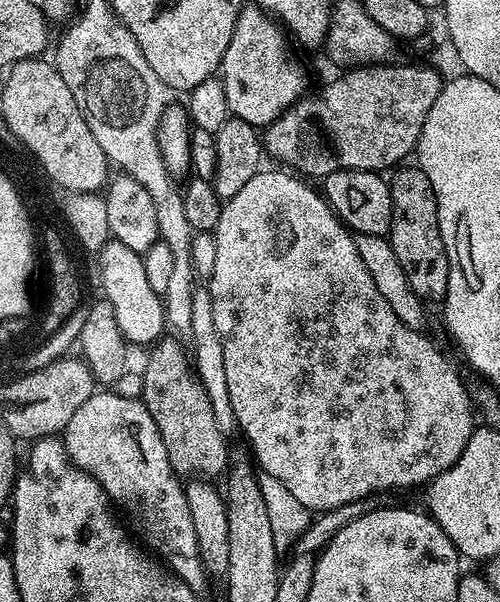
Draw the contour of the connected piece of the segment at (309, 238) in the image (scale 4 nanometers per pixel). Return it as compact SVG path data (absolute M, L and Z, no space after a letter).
M284 168L278 170L261 169L260 173L256 174L249 182L240 189L234 197L227 199L221 208L221 215L218 217L217 226L214 231L216 242L215 261L213 272L206 279L206 289L210 296L210 304L214 304L214 328L218 328L218 336L222 340L222 356L226 364L226 389L230 392L230 408L236 417L236 424L239 433L244 433L248 437L247 445L250 447L250 453L254 459L255 465L261 471L274 476L286 486L287 491L291 493L311 512L323 512L334 508L341 508L344 504L349 504L351 501L362 501L369 496L377 495L378 490L392 490L402 486L417 486L421 487L437 478L442 472L446 472L446 468L450 468L458 460L458 456L462 456L462 448L466 448L466 444L470 440L474 423L472 423L472 414L474 418L474 402L470 397L470 390L464 387L464 382L460 379L460 374L454 367L448 363L448 358L431 342L425 335L426 333L419 330L412 330L406 324L398 320L394 316L394 311L386 302L385 297L378 292L377 285L374 284L373 277L366 272L366 267L362 264L362 259L358 256L358 250L355 248L355 240L353 233L337 218L336 213L329 206L323 193L319 189L314 190L307 186L303 177L297 176L295 173L289 172Z

